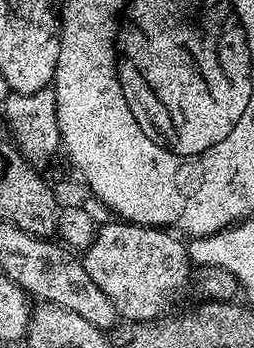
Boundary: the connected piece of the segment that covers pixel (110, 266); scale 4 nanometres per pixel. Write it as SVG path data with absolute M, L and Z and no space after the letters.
M114 219L111 225L106 225L94 234L94 241L84 250L81 263L88 271L88 276L116 307L118 314L127 322L152 321L161 318L170 305L186 289L190 281L190 251L187 242L181 236L173 237L173 232L156 229L149 225L131 225L121 219Z

